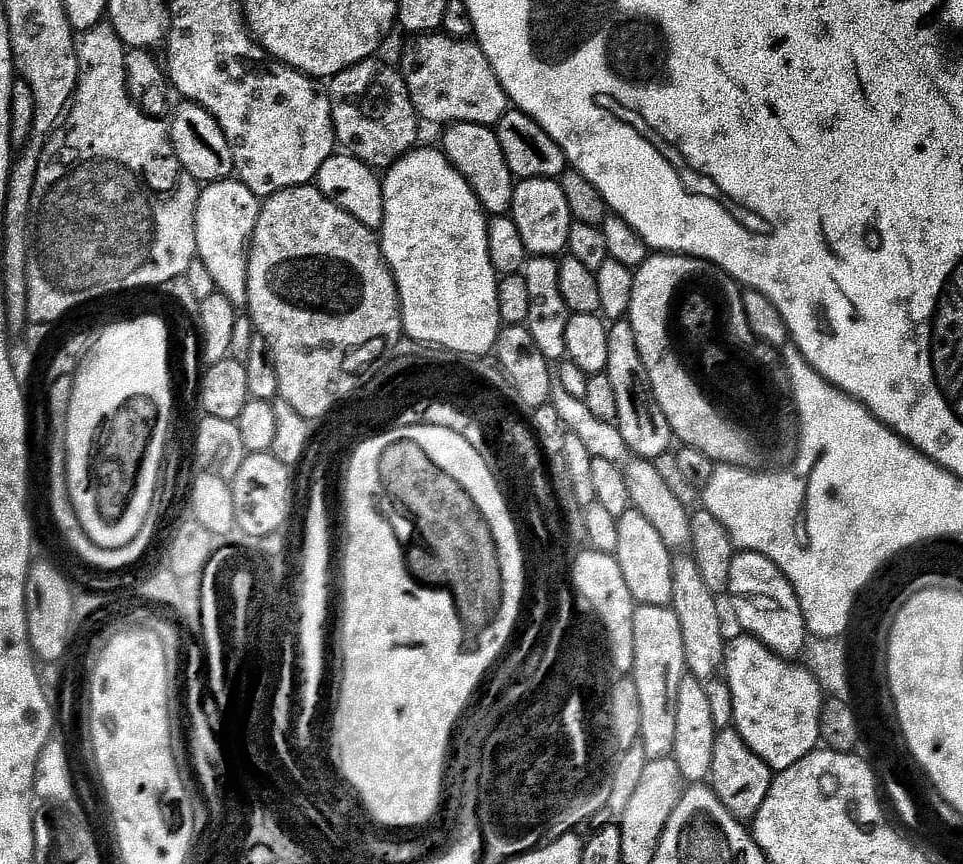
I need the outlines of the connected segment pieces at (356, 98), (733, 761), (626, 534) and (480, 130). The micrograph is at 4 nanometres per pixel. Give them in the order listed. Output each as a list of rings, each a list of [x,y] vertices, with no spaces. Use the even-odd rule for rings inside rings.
[[[380,58],[363,60],[350,66],[345,72],[331,77],[330,95],[332,97],[332,121],[336,131],[336,143],[347,155],[357,156],[363,164],[377,170],[387,170],[397,164],[403,156],[417,147],[416,107],[412,105],[412,95],[408,92],[408,82]]]
[[[735,727],[717,731],[714,742],[714,762],[712,763],[712,778],[710,787],[716,797],[730,810],[730,814],[741,822],[755,821],[758,810],[762,810],[762,804],[766,802],[766,796],[770,794],[770,788],[774,779],[774,773],[770,765],[746,743]]]
[[[629,510],[618,517],[618,546],[614,553],[618,566],[622,566],[622,574],[626,577],[626,584],[637,605],[662,606],[671,605],[674,598],[674,574],[672,573],[673,553],[670,545],[662,542],[662,534],[646,522],[641,512]]]
[[[487,123],[449,124],[443,129],[444,144],[442,151],[455,168],[460,171],[462,178],[474,190],[480,205],[484,207],[489,217],[506,216],[512,211],[514,190],[518,183],[506,162],[506,154],[502,154],[502,142],[498,142],[495,131]]]

